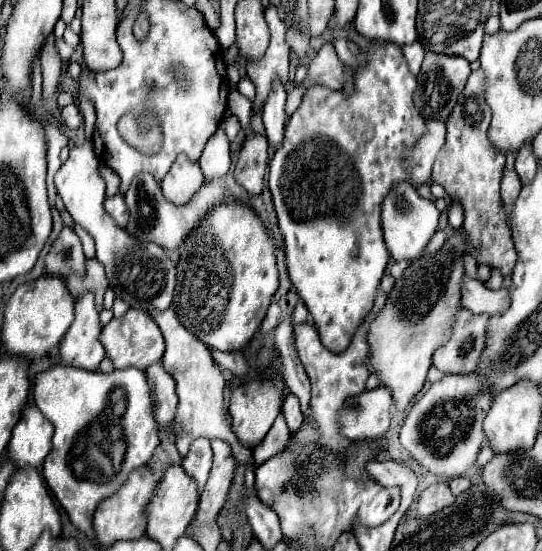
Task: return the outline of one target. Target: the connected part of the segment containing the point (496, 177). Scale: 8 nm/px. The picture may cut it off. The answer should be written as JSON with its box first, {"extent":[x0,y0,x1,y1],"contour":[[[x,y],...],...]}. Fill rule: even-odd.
{"extent":[432,69,516,275],"contour":[[[482,69],[472,71],[468,83],[458,97],[446,127],[446,143],[436,157],[432,168],[432,181],[442,183],[446,193],[452,199],[458,199],[464,205],[464,231],[468,233],[474,249],[480,253],[478,261],[502,271],[508,275],[516,263],[516,251],[512,243],[510,229],[506,225],[506,215],[500,201],[500,181],[504,175],[506,155],[498,151],[486,137],[490,125],[490,107],[486,103],[486,75]]]}

